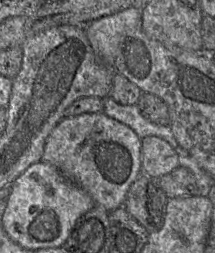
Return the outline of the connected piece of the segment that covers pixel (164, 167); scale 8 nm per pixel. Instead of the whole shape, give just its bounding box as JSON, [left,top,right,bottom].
[141,136,178,179]

